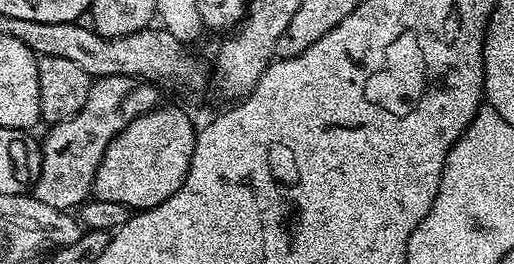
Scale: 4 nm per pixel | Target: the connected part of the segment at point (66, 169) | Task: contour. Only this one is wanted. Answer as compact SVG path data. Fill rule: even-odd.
M99 77L89 86L87 103L83 103L74 117L52 126L41 146L41 169L31 186L32 196L47 207L66 211L85 204L93 191L95 171L107 151L108 145L124 131L136 117L158 108L156 84L135 77Z

